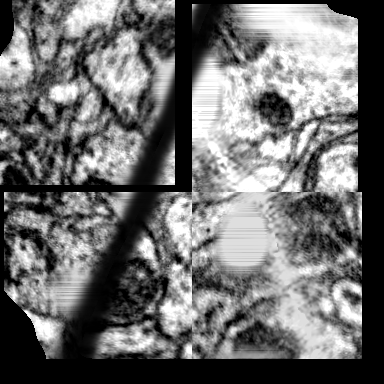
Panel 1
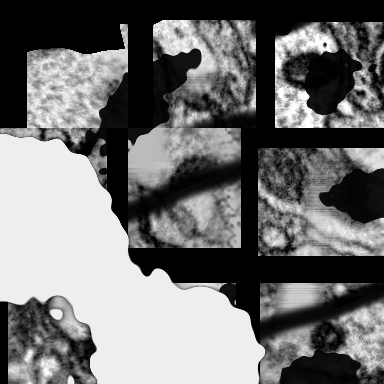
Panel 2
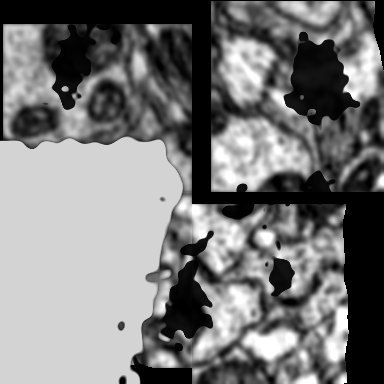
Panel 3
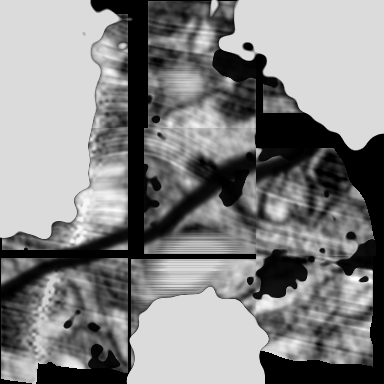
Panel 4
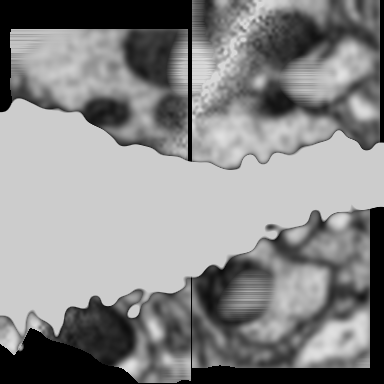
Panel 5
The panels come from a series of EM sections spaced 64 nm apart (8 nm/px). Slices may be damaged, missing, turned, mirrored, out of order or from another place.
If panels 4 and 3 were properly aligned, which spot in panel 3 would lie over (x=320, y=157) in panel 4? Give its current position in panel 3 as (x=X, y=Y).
(x=345, y=175)

